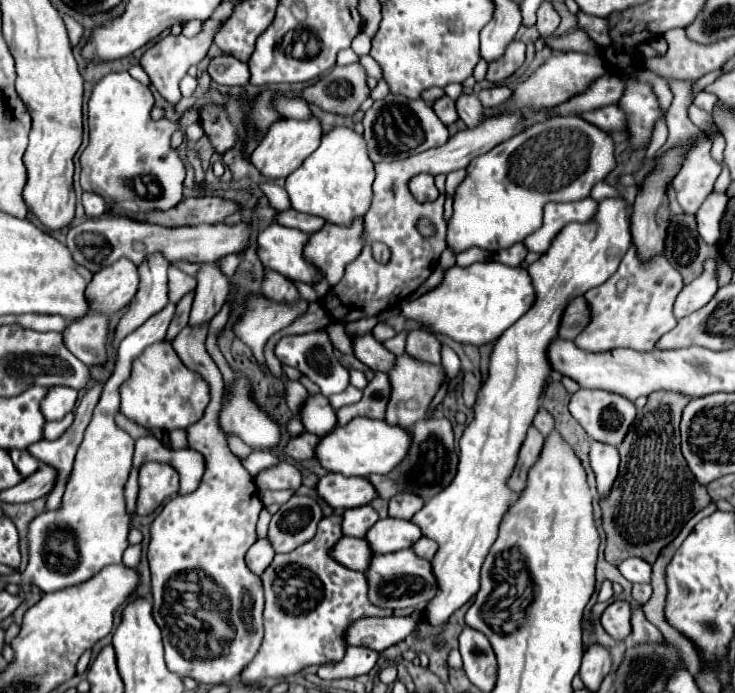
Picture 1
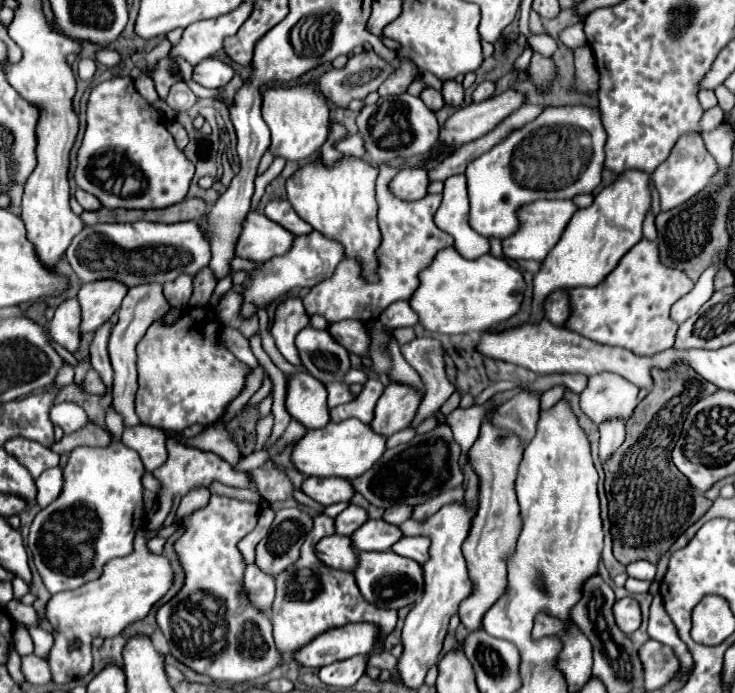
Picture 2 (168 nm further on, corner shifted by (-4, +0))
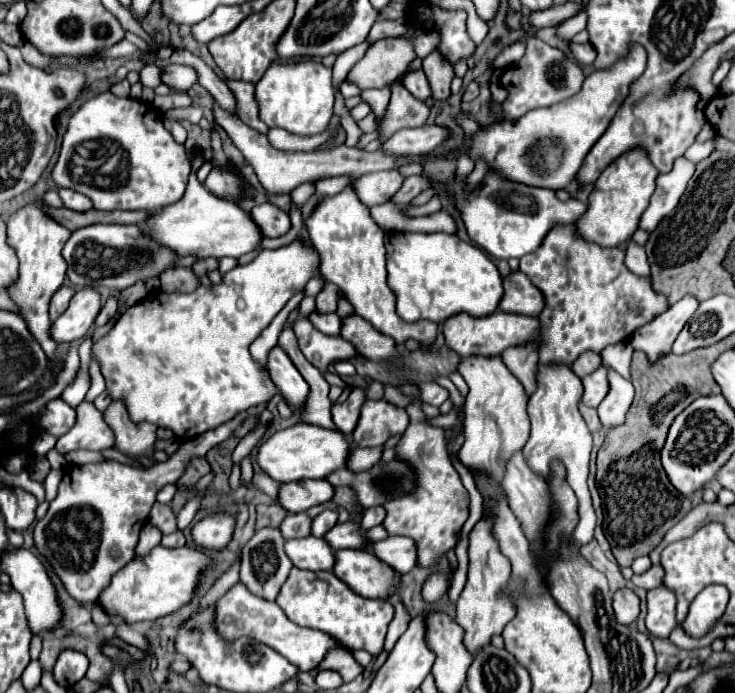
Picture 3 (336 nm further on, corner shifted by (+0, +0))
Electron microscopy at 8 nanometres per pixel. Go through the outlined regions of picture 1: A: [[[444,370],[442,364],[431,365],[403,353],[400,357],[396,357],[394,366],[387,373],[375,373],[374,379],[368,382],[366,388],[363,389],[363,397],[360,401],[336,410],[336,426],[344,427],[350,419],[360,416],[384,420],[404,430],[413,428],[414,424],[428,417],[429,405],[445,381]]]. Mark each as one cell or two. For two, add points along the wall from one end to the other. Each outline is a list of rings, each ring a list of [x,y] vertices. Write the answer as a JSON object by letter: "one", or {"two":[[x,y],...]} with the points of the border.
{"A":{"two":[[387,373],[387,379],[390,383],[390,397],[385,407],[384,419]]}}

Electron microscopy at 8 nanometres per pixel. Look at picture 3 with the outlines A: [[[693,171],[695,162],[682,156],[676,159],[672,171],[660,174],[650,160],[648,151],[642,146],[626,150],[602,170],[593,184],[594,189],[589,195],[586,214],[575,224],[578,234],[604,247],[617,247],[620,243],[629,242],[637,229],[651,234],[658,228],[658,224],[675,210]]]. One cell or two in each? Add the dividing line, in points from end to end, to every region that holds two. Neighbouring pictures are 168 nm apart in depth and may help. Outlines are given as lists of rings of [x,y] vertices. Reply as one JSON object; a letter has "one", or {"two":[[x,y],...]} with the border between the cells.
{"A":{"two":[[659,173],[648,204],[639,217],[638,228]]}}

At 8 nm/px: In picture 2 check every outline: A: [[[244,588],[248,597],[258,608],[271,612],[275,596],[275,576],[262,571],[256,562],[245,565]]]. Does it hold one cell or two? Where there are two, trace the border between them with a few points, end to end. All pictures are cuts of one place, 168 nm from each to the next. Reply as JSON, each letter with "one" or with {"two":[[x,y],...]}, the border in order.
{"A":"one"}

